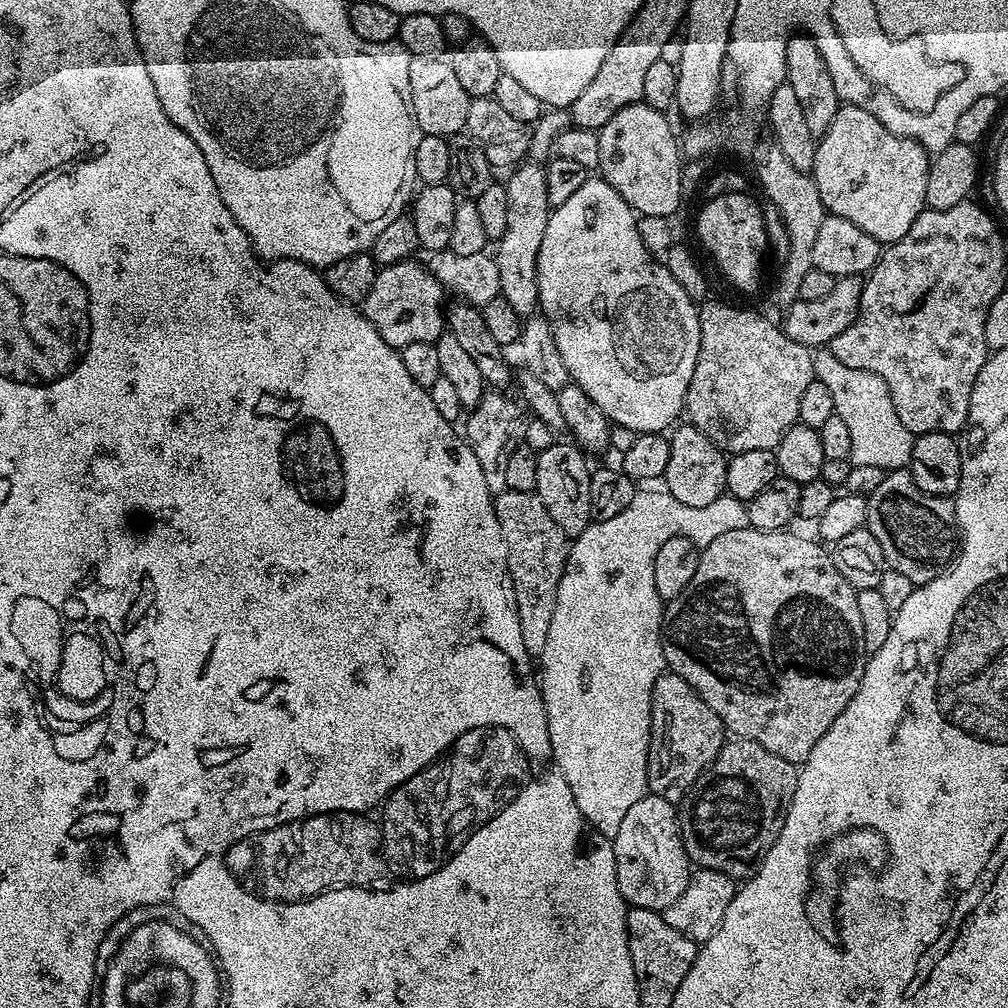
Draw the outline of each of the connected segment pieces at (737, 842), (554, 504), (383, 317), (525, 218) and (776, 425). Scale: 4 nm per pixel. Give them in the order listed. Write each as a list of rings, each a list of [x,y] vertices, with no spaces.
[[[729,739],[701,772],[699,782],[692,785],[678,804],[680,837],[689,861],[696,868],[718,870],[737,882],[750,879],[759,870],[766,854],[770,854],[774,842],[778,842],[784,820],[788,817],[786,802],[791,801],[796,793],[799,781],[797,765],[786,762],[786,758],[770,754],[770,750],[758,746],[753,740]]]
[[[557,442],[538,453],[538,478],[534,489],[541,502],[550,510],[554,522],[564,531],[565,536],[575,538],[588,529],[592,520],[590,514],[590,482],[592,472],[588,468],[589,457],[575,443]]]
[[[416,262],[390,264],[377,271],[374,286],[370,286],[370,294],[362,305],[362,314],[376,327],[378,334],[382,334],[384,341],[397,350],[405,348],[410,342],[434,342],[446,328],[446,312],[442,304],[440,308],[440,295],[441,286],[433,276],[428,275],[427,267],[420,265],[419,268]]]
[[[521,163],[512,174],[513,176],[506,180],[508,189],[506,234],[502,234],[502,238],[495,245],[494,259],[498,266],[500,295],[506,298],[506,302],[510,302],[510,306],[514,306],[514,310],[518,310],[522,318],[527,318],[538,308],[540,291],[536,282],[536,262],[542,238],[546,234],[550,205],[546,194],[546,174],[539,163]]]
[[[707,304],[703,305],[705,308],[699,309],[700,349],[686,397],[687,419],[725,453],[735,454],[763,448],[775,450],[780,439],[800,419],[798,405],[802,403],[802,393],[814,379],[813,353],[756,312],[731,308],[728,304]]]

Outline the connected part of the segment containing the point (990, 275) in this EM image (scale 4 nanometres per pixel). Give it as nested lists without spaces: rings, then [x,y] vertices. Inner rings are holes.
[[[965,202],[958,206],[950,206],[946,210],[934,210],[925,207],[924,211],[914,218],[914,226],[902,234],[893,244],[887,245],[881,251],[880,259],[876,261],[876,267],[867,273],[864,280],[864,289],[860,295],[860,312],[856,315],[856,321],[838,338],[834,338],[830,350],[840,362],[846,362],[846,366],[854,366],[854,370],[866,370],[878,374],[888,383],[888,389],[892,395],[894,406],[899,410],[900,417],[905,426],[913,433],[922,432],[951,432],[959,433],[963,424],[969,423],[968,411],[970,410],[970,394],[974,390],[974,382],[982,370],[982,366],[988,361],[990,349],[986,342],[986,314],[992,305],[992,299],[1005,287],[1004,284],[1004,240],[996,229],[996,224],[973,202]]]

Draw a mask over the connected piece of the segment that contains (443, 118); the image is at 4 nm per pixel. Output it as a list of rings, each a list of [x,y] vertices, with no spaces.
[[[414,56],[407,62],[409,64],[406,99],[415,127],[425,136],[451,138],[463,133],[468,126],[470,97],[466,94],[466,90],[462,90],[454,70],[450,70],[447,59],[436,56]]]

